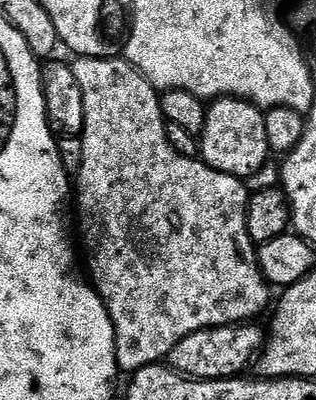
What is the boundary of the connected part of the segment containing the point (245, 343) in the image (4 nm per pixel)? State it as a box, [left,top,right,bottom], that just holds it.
[168,324,264,380]

